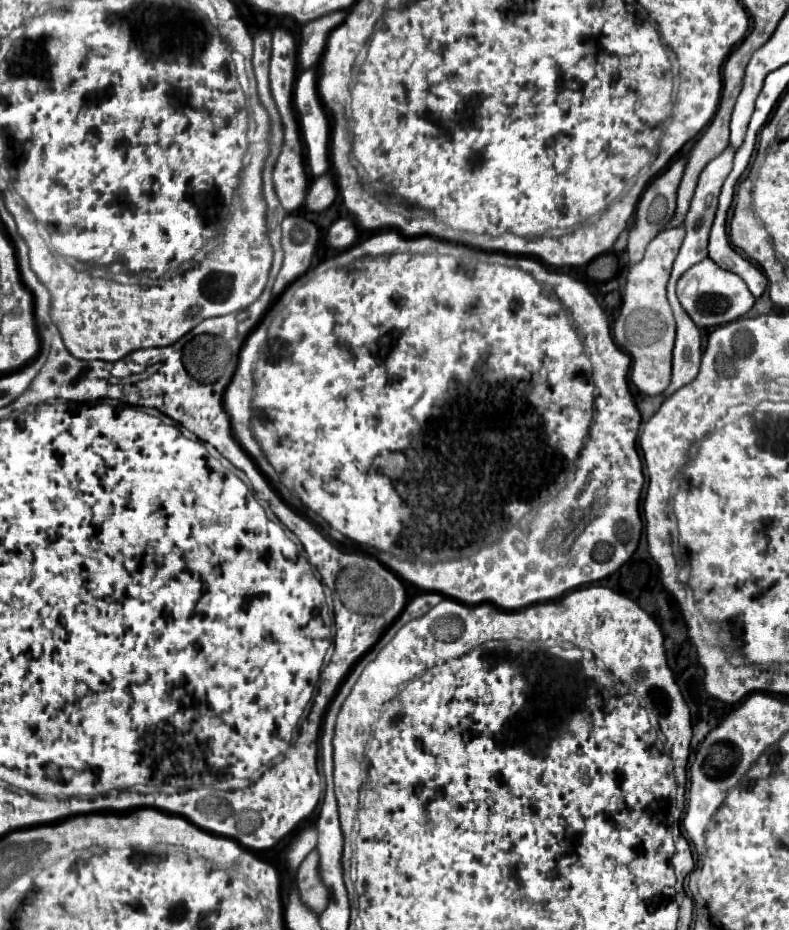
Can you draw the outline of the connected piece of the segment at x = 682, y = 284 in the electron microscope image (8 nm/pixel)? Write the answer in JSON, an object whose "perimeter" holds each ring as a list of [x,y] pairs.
{"perimeter":[[[704,259],[688,269],[688,273],[680,277],[676,291],[680,305],[698,327],[716,327],[720,323],[730,323],[746,315],[754,305],[754,297],[752,293],[748,293],[744,281],[740,281],[740,277],[736,277],[734,273],[718,269],[712,259]]]}

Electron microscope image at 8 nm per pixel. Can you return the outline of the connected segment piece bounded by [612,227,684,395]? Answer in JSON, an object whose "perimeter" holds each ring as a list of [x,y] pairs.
{"perimeter":[[[674,227],[674,229],[660,231],[650,241],[650,245],[646,247],[644,259],[638,265],[632,265],[628,271],[622,305],[612,327],[616,345],[632,357],[630,379],[644,395],[660,395],[670,383],[676,323],[666,299],[666,283],[668,283],[676,253],[682,245],[682,239],[684,239],[684,229]]]}

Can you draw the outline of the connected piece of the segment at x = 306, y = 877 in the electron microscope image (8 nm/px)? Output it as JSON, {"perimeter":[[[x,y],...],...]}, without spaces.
{"perimeter":[[[312,851],[308,857],[300,863],[296,871],[296,887],[300,893],[300,899],[308,909],[314,913],[322,913],[328,905],[328,889],[324,887],[320,873],[318,873],[318,853]]]}

